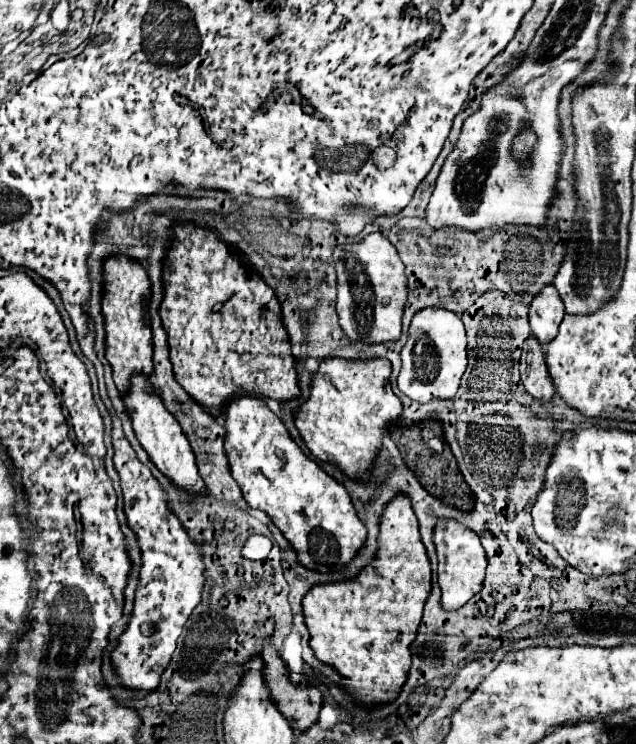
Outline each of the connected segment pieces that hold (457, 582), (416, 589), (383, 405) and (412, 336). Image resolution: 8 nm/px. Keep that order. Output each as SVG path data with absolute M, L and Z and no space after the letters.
M439 519L435 529L433 529L433 543L437 549L437 559L439 559L439 587L441 587L441 605L447 611L459 609L465 605L475 593L481 591L483 577L485 577L485 567L487 567L487 555L481 545L481 537L465 527L463 523L455 519Z
M395 493L395 497L385 505L379 521L377 545L379 547L373 561L357 577L347 581L313 585L309 593L303 597L305 625L311 633L311 647L317 659L327 665L333 665L347 681L345 685L353 699L369 705L387 703L399 695L407 679L407 671L411 667L409 645L417 635L423 605L431 591L431 567L419 537L419 525L411 509L409 495Z
M381 357L319 361L317 373L311 377L309 399L295 411L295 425L317 459L337 465L349 477L363 477L381 447L383 429L401 417L401 401L391 391L389 375L391 363Z
M425 307L413 315L407 343L401 349L397 387L413 401L427 403L433 397L453 399L467 367L467 335L457 313L441 307Z

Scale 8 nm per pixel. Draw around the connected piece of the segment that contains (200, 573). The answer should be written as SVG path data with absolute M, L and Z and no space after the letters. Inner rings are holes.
M91 343L83 345L81 349L97 369L99 395L113 417L113 449L115 449L113 461L121 477L125 515L129 527L137 533L143 551L143 569L141 569L139 589L135 595L135 611L125 633L119 637L119 645L111 653L111 661L121 677L121 683L129 689L137 689L137 695L141 695L157 689L159 677L175 653L177 637L181 635L185 621L201 601L205 589L205 563L201 555L201 543L193 541L187 529L181 525L179 517L171 513L171 509L167 507L163 487L153 477L149 467L137 459L131 443L127 441L121 429L121 419L117 417L105 391L103 365L97 359Z

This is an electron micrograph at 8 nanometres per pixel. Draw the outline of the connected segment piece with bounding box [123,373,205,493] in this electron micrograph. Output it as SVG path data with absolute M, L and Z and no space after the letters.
M135 373L129 381L129 391L123 395L125 407L131 415L133 421L133 429L137 439L143 443L143 449L149 453L151 461L167 475L171 477L173 483L177 483L179 487L187 489L189 493L205 493L205 483L201 479L201 475L197 473L197 465L195 465L195 455L189 447L189 441L185 437L185 433L181 431L181 425L177 423L177 419L167 411L161 395L157 393L157 389L153 387L149 375L145 373Z

